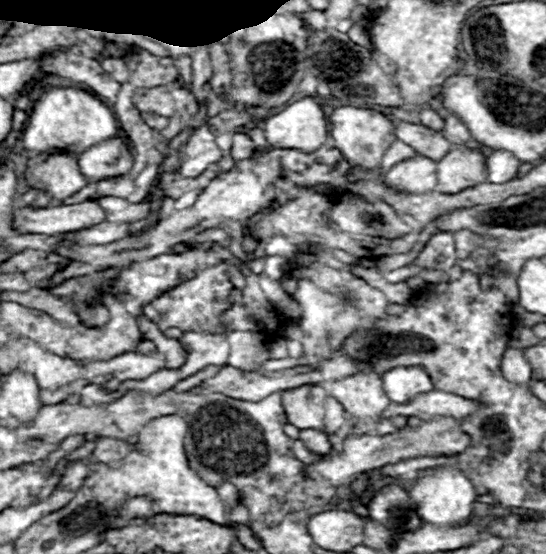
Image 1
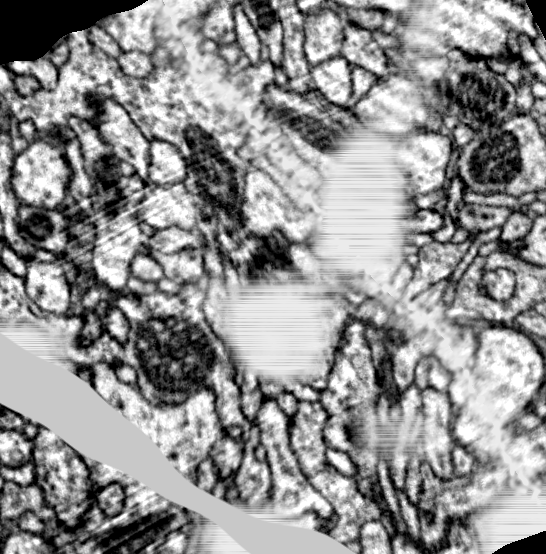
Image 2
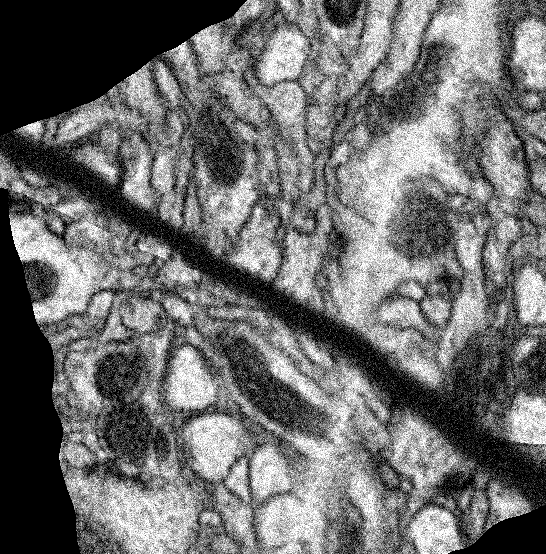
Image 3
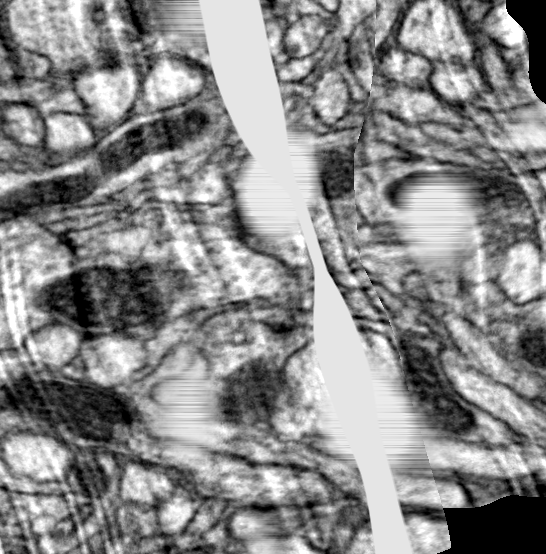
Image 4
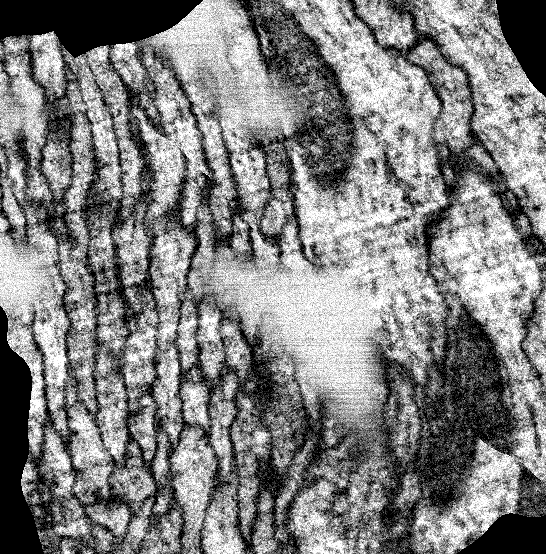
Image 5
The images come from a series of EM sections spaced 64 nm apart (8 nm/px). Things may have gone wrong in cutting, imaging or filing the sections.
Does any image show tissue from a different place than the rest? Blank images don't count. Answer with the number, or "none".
5

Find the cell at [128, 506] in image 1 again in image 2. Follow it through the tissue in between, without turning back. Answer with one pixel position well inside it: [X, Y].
[109, 497]

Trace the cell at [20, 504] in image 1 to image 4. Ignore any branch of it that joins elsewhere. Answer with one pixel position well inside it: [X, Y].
[488, 358]

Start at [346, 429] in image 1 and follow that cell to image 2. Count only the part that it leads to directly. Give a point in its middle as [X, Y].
[169, 242]

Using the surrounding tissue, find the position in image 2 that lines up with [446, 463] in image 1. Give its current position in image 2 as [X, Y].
[75, 159]

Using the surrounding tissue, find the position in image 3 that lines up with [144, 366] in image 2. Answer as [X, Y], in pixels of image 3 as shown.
[441, 212]

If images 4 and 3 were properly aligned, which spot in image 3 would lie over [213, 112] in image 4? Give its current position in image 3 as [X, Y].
[211, 325]

